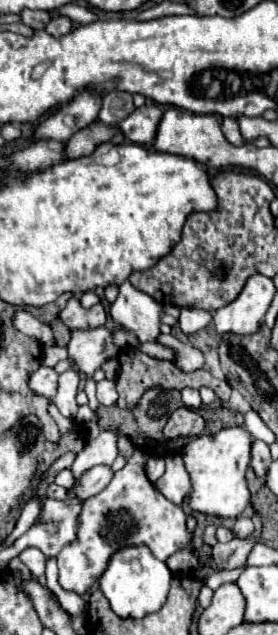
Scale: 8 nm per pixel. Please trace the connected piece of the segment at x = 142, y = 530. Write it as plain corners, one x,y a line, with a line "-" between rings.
135,451
129,457
127,465
113,475
105,491
83,503
75,541
65,545
57,555
59,583
63,589
75,591
79,595
87,593
89,587
107,569
111,555
123,547
145,545
157,559
167,561
175,551
189,543
191,535
185,527
183,509
169,503
155,489
155,485
145,475
145,463
147,455

